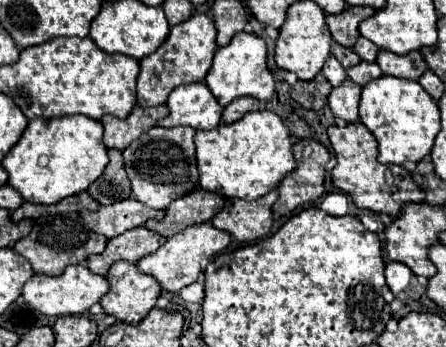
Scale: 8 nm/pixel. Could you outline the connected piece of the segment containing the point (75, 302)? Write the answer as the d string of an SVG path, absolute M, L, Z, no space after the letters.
M68 265L68 267L64 269L64 273L58 275L58 277L32 275L30 281L24 285L22 297L24 297L24 301L26 301L32 309L36 309L38 313L62 317L62 315L86 313L94 303L98 303L98 299L100 299L106 291L108 291L108 281L106 281L106 277L90 273L84 265Z

